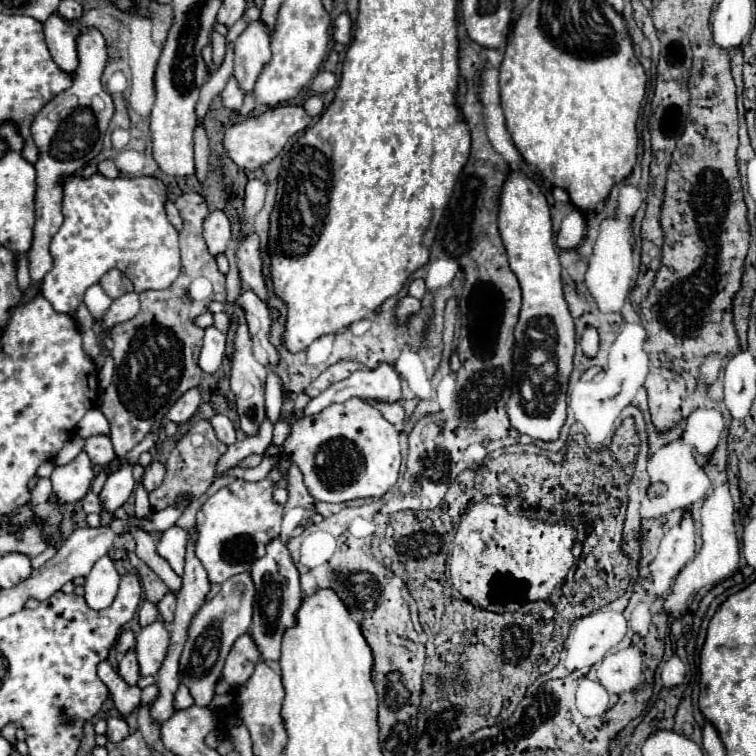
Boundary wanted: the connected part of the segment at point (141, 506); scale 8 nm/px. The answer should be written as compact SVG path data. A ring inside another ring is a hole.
M144 489L136 491L136 515L138 517L148 517L150 515L150 503L148 503L148 493Z

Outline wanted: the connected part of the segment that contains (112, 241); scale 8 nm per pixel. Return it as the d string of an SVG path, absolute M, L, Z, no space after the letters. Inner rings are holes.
M94 173L90 177L68 175L62 183L64 203L62 215L64 223L58 233L52 237L50 253L54 257L54 267L44 277L40 293L54 307L56 313L64 313L76 317L76 309L84 301L84 293L88 287L96 285L104 273L110 269L120 269L134 285L136 293L148 289L166 289L180 273L180 247L178 247L178 231L172 227L166 215L166 185L156 177L116 177L108 179L102 173Z

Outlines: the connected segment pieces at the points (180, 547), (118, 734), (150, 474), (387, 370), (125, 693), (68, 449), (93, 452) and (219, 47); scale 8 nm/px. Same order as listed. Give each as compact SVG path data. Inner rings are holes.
M178 525L164 531L156 543L156 551L162 559L170 563L176 575L184 571L184 553L186 553L186 531Z
M122 717L108 719L108 733L106 733L108 745L118 745L128 735L130 735L130 731L128 731L128 725L126 725L126 721Z
M152 463L146 467L146 473L142 477L142 485L144 489L150 493L154 489L158 489L162 485L162 479L164 479L164 465L162 463Z
M382 363L376 369L358 369L344 381L330 385L322 395L312 399L306 405L304 415L314 415L332 403L344 403L352 397L388 401L388 403L400 401L402 395L400 395L398 371L388 363Z
M102 661L98 665L98 677L108 687L110 695L112 695L112 701L122 715L132 713L140 705L140 693L142 691L134 685L128 685L126 681L122 681L120 675L112 669L112 665L108 661Z
M74 437L66 447L62 447L62 451L58 453L58 457L54 459L54 463L58 465L58 467L62 467L62 465L68 465L80 451L84 449L84 441L82 439L78 439L78 437Z
M94 435L86 439L86 453L92 465L108 465L116 457L110 437L104 437L104 435Z
M212 33L212 49L214 49L214 69L212 69L212 71L216 71L216 67L218 67L218 65L222 63L222 59L224 59L224 45L226 45L224 35Z

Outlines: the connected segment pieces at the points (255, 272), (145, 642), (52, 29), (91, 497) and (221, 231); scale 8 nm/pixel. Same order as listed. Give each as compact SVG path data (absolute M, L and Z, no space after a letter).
M252 233L250 237L240 241L236 249L236 259L242 281L258 295L260 301L268 305L268 289L266 289L266 279L262 275L262 251L260 251L258 235Z
M162 619L142 629L136 637L136 657L140 665L140 675L156 675L170 645L170 633Z
M54 13L44 23L44 35L54 63L74 77L78 69L78 47L76 47L76 33L72 31L70 23Z
M88 491L88 493L84 495L84 499L82 499L82 509L84 509L86 513L96 513L96 511L100 511L100 515L102 515L98 495L96 495L96 493L92 493L92 491Z
M212 211L204 221L204 241L210 255L220 255L230 243L230 221L222 211Z

